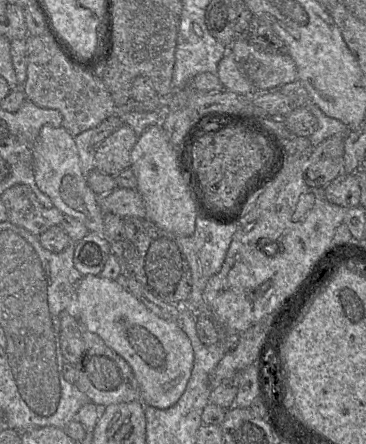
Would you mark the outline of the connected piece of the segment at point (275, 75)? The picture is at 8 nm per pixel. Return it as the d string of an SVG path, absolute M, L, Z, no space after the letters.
M235 40L228 51L255 90L268 90L298 80L296 64L288 54L261 51L247 40Z

